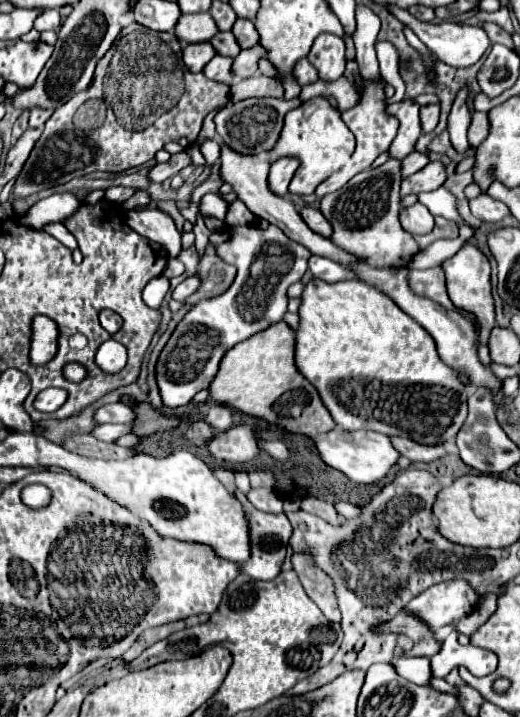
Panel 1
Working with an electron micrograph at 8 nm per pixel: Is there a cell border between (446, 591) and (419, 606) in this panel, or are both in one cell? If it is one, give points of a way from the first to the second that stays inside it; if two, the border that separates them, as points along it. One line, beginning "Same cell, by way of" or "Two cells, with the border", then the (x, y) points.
Same cell, by way of (432, 596)

